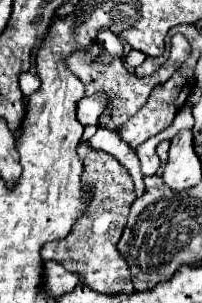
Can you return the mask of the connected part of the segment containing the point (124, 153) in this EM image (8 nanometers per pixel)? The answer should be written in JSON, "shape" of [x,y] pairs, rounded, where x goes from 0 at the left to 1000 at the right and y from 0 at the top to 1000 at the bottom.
{"shape":[[[485,419],[470,446],[431,472],[465,492],[569,512],[639,558],[658,611],[668,611],[668,650],[698,650],[718,637],[708,578],[698,578],[698,558],[688,558],[688,525],[668,512],[668,498],[589,452],[589,439],[520,426],[520,419]]]}

